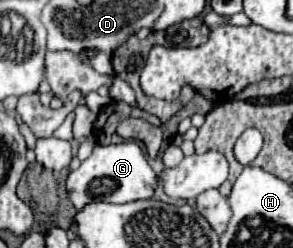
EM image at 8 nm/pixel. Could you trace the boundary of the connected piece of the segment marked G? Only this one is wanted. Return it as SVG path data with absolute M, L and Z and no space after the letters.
M124 141L118 145L96 145L92 155L76 171L70 171L66 179L68 197L76 209L84 207L84 203L90 201L130 203L138 199L150 199L156 191L156 185L158 177L136 141Z

